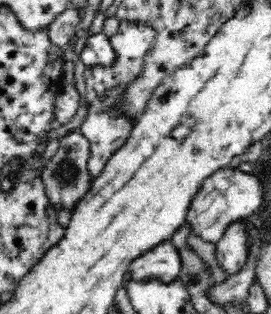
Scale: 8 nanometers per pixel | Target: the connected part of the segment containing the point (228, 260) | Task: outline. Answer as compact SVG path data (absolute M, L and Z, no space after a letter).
M243 219L227 225L221 238L216 242L217 261L227 271L227 276L240 270L247 258L249 234Z

